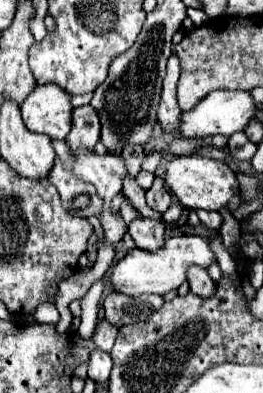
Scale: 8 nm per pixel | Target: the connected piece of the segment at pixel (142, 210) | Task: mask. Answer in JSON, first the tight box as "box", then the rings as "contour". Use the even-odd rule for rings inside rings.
{"box":[123,175,167,225],"contour":[[[127,175],[125,177],[125,185],[123,185],[123,193],[125,193],[125,197],[135,205],[135,209],[139,211],[139,215],[143,215],[143,217],[153,217],[153,219],[159,219],[163,225],[167,225],[165,221],[163,221],[163,215],[159,213],[159,211],[155,211],[155,209],[151,209],[149,205],[147,205],[147,201],[145,201],[145,191],[135,183],[135,179],[131,177],[131,175]]]}

